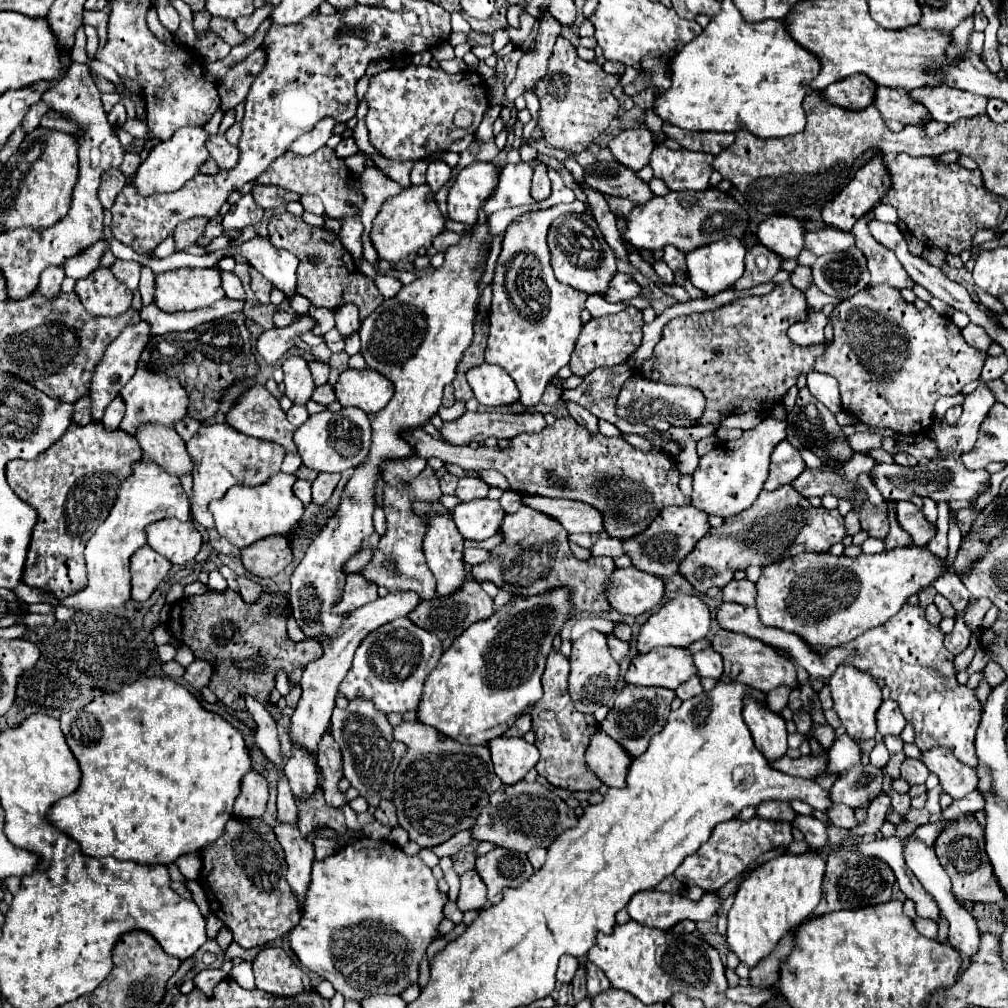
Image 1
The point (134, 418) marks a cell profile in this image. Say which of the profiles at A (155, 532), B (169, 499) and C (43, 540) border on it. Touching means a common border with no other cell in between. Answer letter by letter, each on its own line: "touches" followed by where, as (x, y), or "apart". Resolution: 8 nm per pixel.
A: apart
B: apart
C: touches (126, 432)

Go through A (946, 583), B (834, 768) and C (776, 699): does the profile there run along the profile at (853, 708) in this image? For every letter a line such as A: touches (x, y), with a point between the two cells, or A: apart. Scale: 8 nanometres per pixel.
A: apart
B: touches (850, 737)
C: apart

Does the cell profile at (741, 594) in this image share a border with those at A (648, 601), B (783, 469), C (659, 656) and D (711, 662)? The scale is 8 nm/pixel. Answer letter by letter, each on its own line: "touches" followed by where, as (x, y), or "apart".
A: apart
B: apart
C: apart
D: apart

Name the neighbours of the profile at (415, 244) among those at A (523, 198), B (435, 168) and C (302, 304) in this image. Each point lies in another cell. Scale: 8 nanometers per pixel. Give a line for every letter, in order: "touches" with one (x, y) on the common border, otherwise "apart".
A: apart
B: touches (429, 187)
C: apart

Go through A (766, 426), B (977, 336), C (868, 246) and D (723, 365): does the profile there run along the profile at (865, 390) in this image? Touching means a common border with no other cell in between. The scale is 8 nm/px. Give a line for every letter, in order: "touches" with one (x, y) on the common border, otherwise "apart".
A: apart
B: touches (970, 343)
C: touches (886, 284)
D: touches (817, 358)

